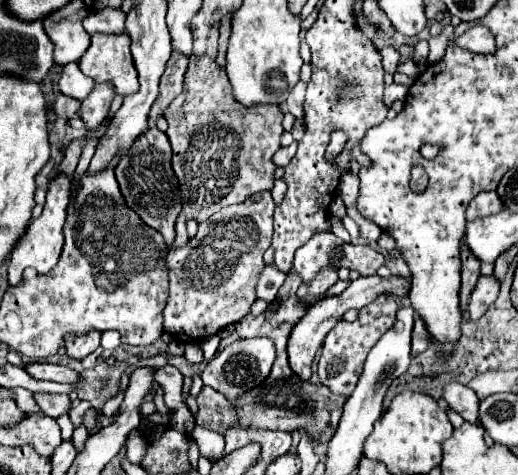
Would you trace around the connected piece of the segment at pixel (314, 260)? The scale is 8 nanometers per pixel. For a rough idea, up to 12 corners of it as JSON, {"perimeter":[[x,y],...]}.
{"perimeter":[[313,234],[295,252],[291,272],[311,282],[321,268],[377,274],[383,254]]}

